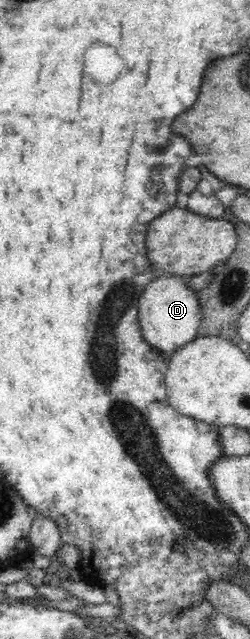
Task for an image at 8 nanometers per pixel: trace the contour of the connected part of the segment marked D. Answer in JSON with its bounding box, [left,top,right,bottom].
[139,276,202,358]

